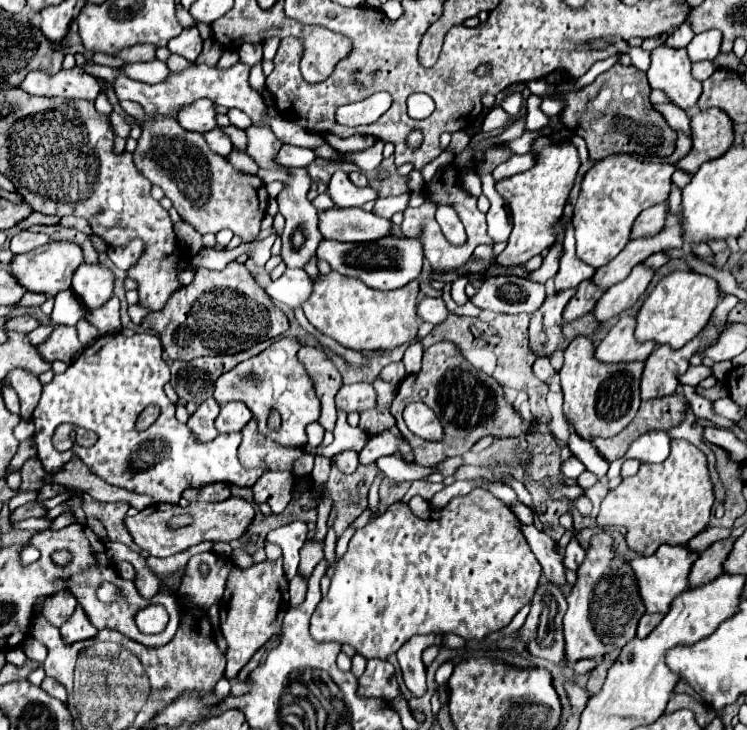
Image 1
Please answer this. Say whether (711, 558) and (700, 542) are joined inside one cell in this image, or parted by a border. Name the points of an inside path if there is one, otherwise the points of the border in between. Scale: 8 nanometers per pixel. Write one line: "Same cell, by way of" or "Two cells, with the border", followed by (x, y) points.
Two cells, with the border (700, 553), (707, 550), (707, 548), (709, 548), (711, 544), (714, 544), (719, 540), (724, 540), (725, 538), (728, 538), (730, 536)

